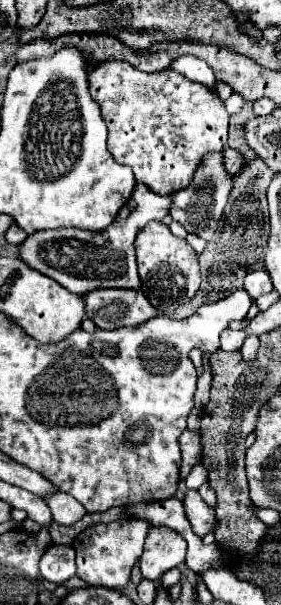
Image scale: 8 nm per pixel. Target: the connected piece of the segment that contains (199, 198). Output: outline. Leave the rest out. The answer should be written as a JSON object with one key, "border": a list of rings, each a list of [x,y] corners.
{"border":[[[210,153],[208,157],[202,159],[202,165],[194,171],[194,177],[190,185],[174,195],[170,195],[170,217],[180,221],[188,233],[194,233],[206,241],[212,239],[216,233],[216,223],[222,215],[222,209],[226,205],[226,199],[230,195],[234,177],[226,177],[226,165],[222,167],[222,153]]]}

